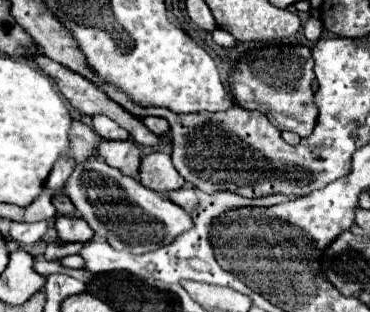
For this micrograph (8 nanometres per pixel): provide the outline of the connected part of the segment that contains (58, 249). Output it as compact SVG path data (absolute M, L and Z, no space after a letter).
M52 242L44 252L44 260L60 260L68 254L78 254L84 244L66 244L66 242Z

